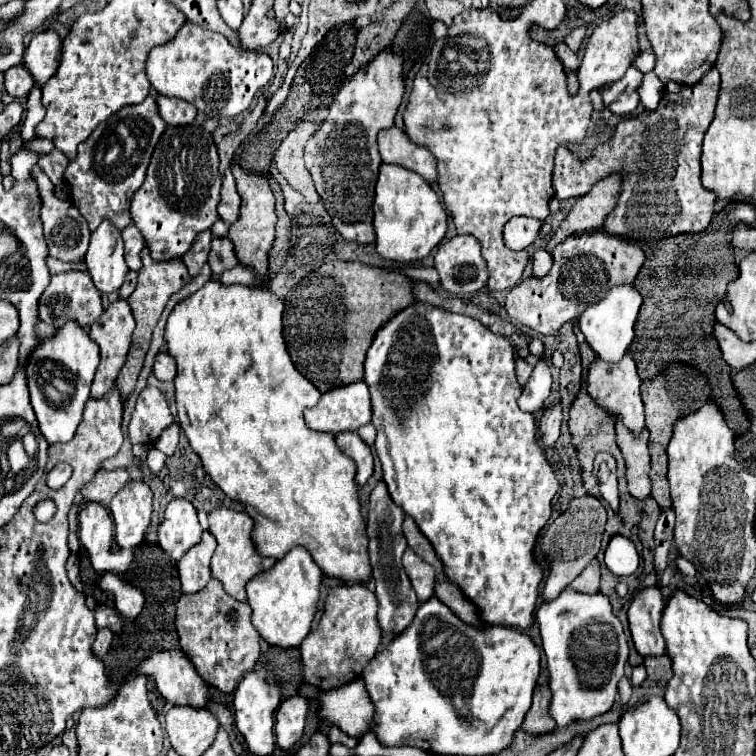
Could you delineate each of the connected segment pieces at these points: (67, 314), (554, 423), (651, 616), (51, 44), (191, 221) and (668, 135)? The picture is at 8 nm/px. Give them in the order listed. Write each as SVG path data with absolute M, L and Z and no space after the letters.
M65 271L51 275L47 291L43 291L39 297L39 319L51 323L53 327L65 325L69 319L75 319L79 325L89 327L101 313L101 293L95 289L87 271Z
M555 405L553 409L547 409L539 421L541 445L545 447L545 451L549 451L559 439L559 427L561 427L561 405Z
M657 587L641 589L629 607L629 629L635 643L635 649L641 657L663 655L665 639L659 631L659 621L665 601Z
M55 29L33 35L29 47L25 49L23 63L31 71L37 85L45 85L55 75L61 61L61 45L63 39Z
M199 125L167 127L151 157L147 177L131 199L131 219L145 237L151 257L163 261L183 257L197 233L209 229L217 217L221 173L213 135Z
M713 67L703 75L701 81L695 85L681 85L679 93L663 93L657 109L653 111L643 111L635 115L633 119L621 119L617 125L609 125L603 119L595 125L593 137L603 137L609 135L605 143L599 143L593 149L593 155L587 159L579 159L569 147L559 147L555 153L555 171L553 171L553 189L557 199L571 199L571 197L581 197L589 191L593 183L599 179L611 175L611 173L623 173L623 191L619 197L617 207L613 213L605 219L603 229L611 235L625 237L629 241L659 241L669 235L677 233L699 233L701 229L707 229L711 215L713 215L713 203L715 203L715 193L709 189L703 189L701 183L701 143L703 135L713 119L715 103L719 95L719 71Z

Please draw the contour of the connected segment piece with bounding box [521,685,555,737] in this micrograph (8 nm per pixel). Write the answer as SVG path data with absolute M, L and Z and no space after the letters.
M547 685L537 687L531 711L527 713L527 717L525 717L523 725L521 725L521 729L527 735L539 737L539 735L547 735L547 733L555 731L555 721L549 717L549 703L551 703L549 699L551 699L549 687Z

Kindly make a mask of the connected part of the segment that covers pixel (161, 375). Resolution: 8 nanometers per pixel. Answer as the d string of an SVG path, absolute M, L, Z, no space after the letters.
M159 351L155 357L153 373L159 381L173 381L175 379L175 359L167 351Z

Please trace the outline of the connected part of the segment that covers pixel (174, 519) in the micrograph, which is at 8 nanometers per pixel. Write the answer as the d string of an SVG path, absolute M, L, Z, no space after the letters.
M173 499L159 525L159 545L179 561L185 551L189 551L201 539L201 525L197 519L197 509L187 499Z

